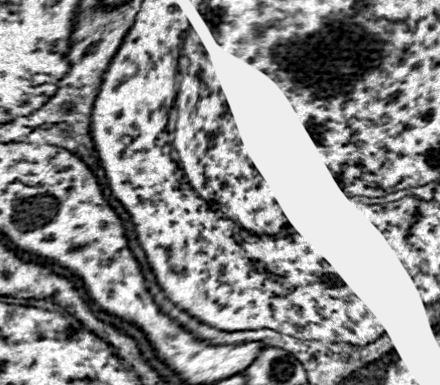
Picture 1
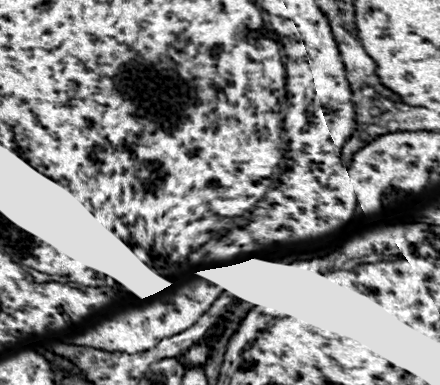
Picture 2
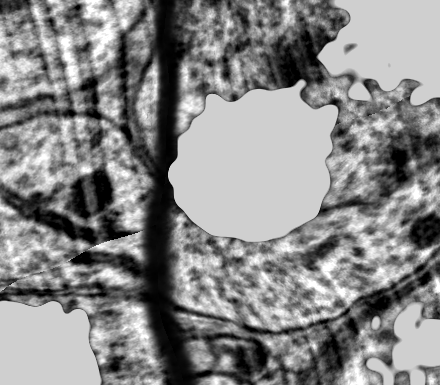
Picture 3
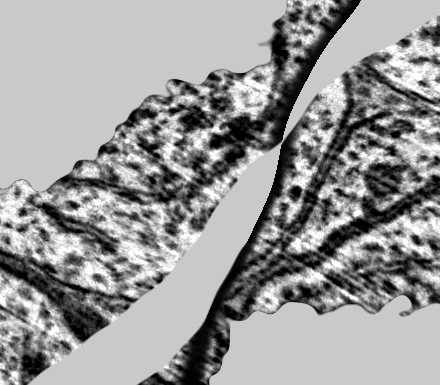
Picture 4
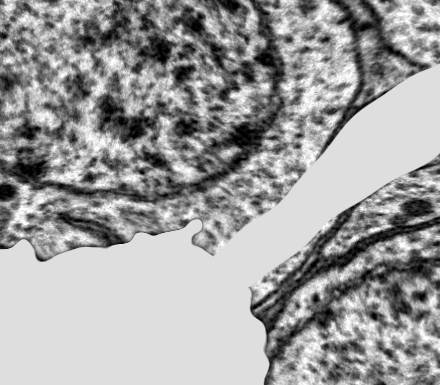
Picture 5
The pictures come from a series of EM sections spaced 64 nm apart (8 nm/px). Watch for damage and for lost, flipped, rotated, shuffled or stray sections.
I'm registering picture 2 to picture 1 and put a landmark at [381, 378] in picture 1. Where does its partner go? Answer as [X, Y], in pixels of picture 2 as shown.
[50, 375]

